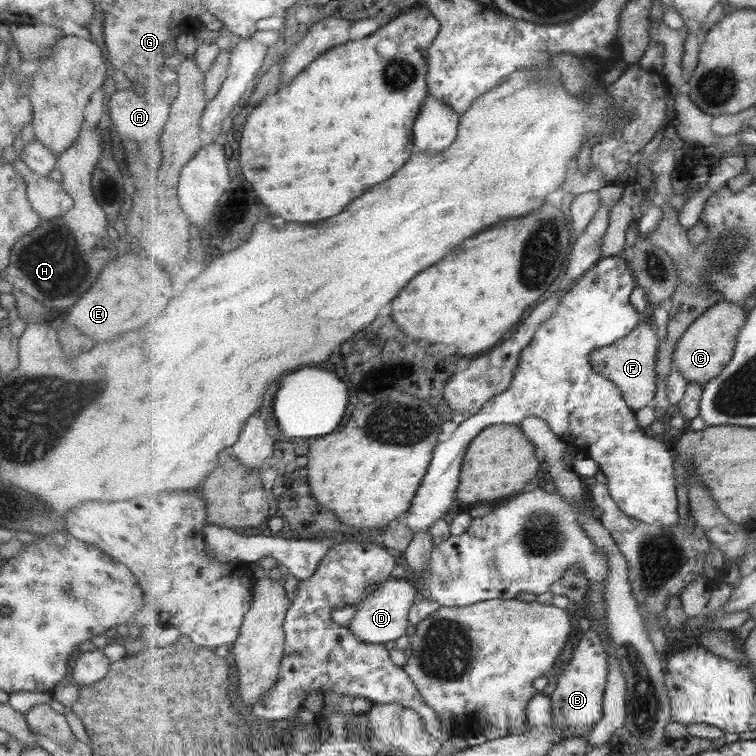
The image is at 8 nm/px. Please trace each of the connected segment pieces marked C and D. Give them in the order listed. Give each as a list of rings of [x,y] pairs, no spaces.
[[[725,300],[708,308],[683,335],[675,351],[674,369],[679,369],[689,382],[702,385],[718,377],[734,357],[738,336],[747,324],[748,317],[743,305],[736,306]]]
[[[389,579],[370,590],[363,601],[357,604],[358,611],[349,630],[367,644],[383,645],[396,642],[412,632],[410,612],[421,598],[420,590],[414,581],[408,579]]]

